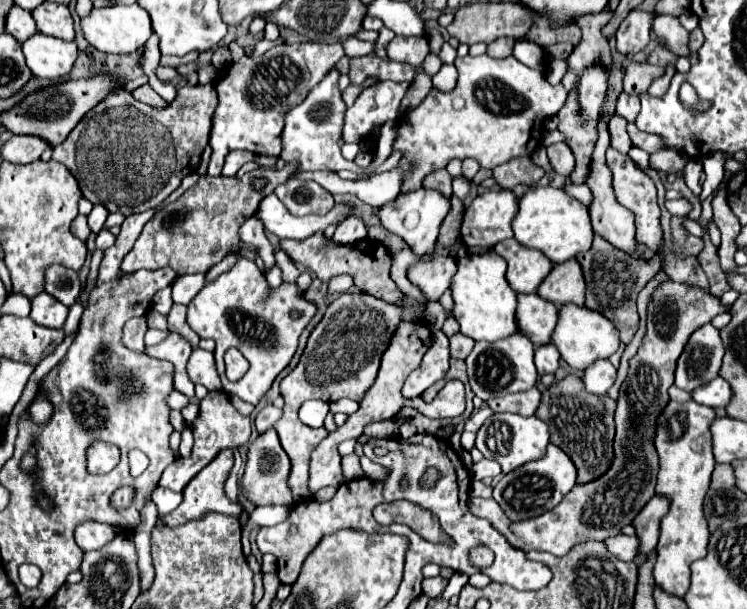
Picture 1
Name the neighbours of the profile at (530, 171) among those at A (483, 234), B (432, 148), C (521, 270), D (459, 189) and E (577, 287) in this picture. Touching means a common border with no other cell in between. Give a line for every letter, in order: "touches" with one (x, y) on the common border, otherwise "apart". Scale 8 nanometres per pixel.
A: touches (503, 188)
B: touches (511, 159)
C: apart
D: apart
E: apart

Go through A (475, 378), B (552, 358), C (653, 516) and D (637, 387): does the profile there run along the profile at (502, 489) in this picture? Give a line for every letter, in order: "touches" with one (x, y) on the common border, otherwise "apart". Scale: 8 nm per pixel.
A: apart
B: apart
C: apart
D: touches (528, 518)

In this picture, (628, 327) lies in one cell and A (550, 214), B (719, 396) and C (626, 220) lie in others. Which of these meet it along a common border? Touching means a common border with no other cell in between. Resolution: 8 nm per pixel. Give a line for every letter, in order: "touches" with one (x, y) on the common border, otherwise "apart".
A: touches (588, 248)
B: apart
C: touches (611, 243)

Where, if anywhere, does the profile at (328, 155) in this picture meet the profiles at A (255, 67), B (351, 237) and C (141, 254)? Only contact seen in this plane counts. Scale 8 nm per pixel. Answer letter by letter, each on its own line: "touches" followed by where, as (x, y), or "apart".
A: touches (291, 109)
B: apart
C: touches (293, 162)

